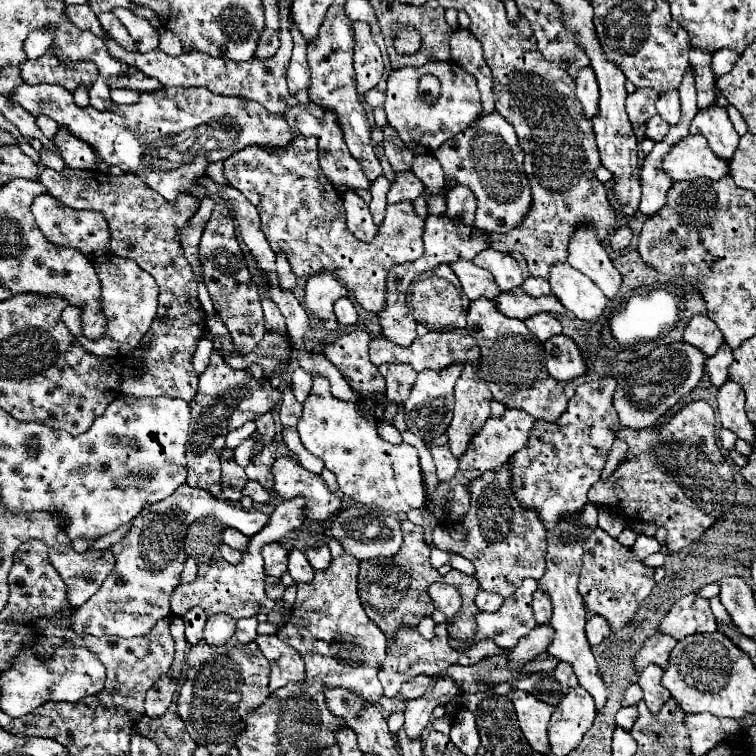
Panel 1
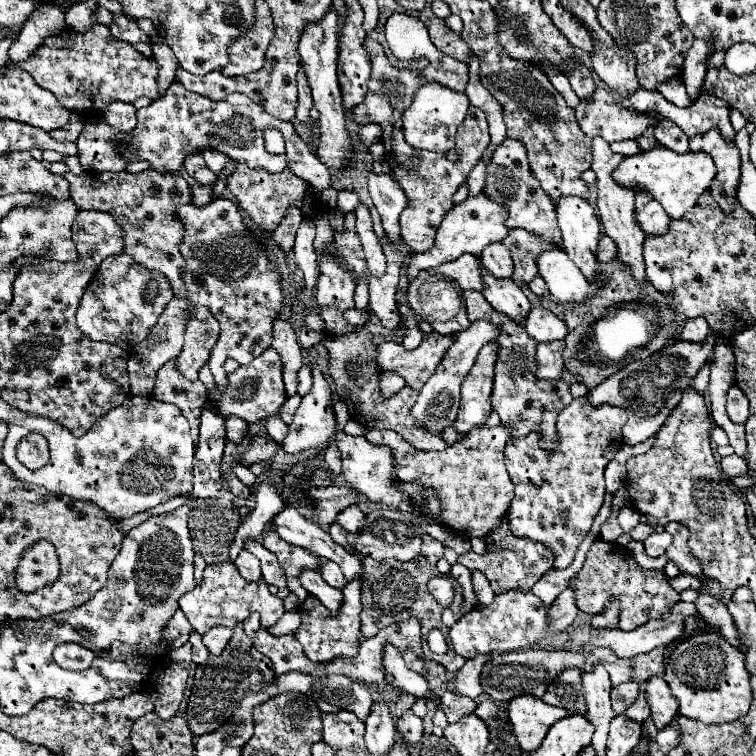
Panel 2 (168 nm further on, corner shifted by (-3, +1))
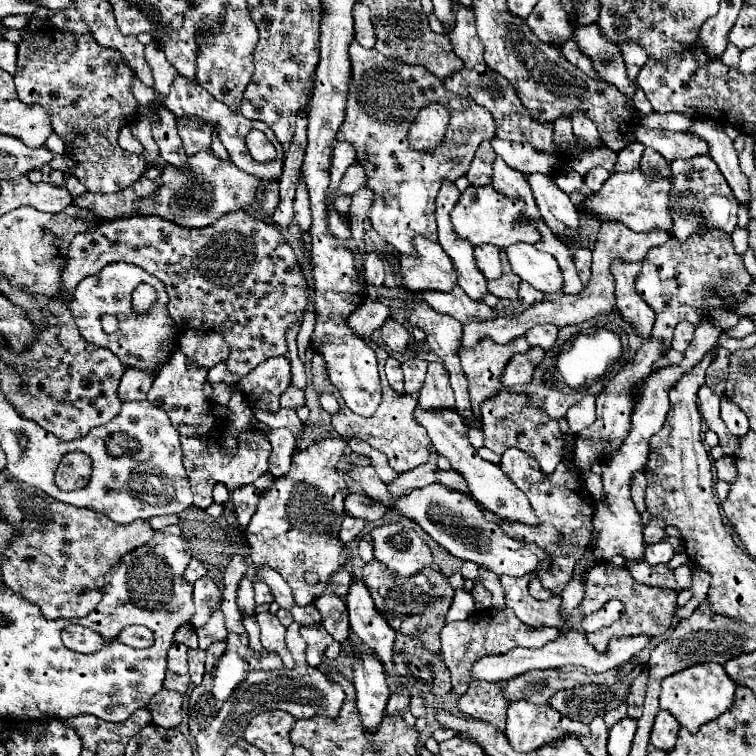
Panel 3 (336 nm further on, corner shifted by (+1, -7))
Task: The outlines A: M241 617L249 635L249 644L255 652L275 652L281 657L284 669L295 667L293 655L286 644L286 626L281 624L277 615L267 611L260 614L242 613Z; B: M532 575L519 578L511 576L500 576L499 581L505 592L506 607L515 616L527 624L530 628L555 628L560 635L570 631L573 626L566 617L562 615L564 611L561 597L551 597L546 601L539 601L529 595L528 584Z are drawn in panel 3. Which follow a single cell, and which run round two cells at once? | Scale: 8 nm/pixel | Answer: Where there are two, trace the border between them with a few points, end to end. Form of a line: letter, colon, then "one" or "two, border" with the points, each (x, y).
A: two, border (256, 614), (259, 640), (267, 651)
B: one

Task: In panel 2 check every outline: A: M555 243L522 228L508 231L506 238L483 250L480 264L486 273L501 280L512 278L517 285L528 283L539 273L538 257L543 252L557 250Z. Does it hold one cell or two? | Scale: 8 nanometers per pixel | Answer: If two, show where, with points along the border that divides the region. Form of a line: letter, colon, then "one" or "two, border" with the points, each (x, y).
A: two, border (502, 242), (510, 252), (513, 263), (512, 277)

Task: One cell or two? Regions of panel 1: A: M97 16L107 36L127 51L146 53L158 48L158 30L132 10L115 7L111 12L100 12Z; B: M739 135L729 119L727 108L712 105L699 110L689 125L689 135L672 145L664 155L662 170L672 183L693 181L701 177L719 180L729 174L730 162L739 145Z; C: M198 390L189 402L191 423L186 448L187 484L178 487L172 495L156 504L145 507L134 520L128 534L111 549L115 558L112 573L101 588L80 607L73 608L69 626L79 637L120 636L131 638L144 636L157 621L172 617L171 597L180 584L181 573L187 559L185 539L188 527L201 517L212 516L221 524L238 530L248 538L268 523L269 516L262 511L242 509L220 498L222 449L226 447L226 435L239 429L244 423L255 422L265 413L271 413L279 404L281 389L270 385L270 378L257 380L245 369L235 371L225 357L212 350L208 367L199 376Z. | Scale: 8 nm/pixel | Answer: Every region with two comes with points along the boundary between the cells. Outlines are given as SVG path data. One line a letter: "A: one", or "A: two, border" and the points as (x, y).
A: two, border (111, 11), (127, 30), (138, 51)
B: two, border (689, 135), (702, 135), (706, 139), (706, 144), (718, 156), (728, 161)
C: two, border (186, 484), (203, 488), (214, 496), (219, 497)

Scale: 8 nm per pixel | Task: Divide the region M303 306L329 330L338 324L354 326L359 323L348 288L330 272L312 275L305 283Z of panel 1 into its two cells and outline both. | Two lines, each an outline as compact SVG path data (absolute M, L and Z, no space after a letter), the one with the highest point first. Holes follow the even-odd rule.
M330 272L312 275L305 283L303 306L329 330L337 329L334 305L342 297L350 296L348 288Z
M350 296L342 297L336 301L334 311L337 317L338 324L344 326L354 326L359 323L358 312L354 308Z

